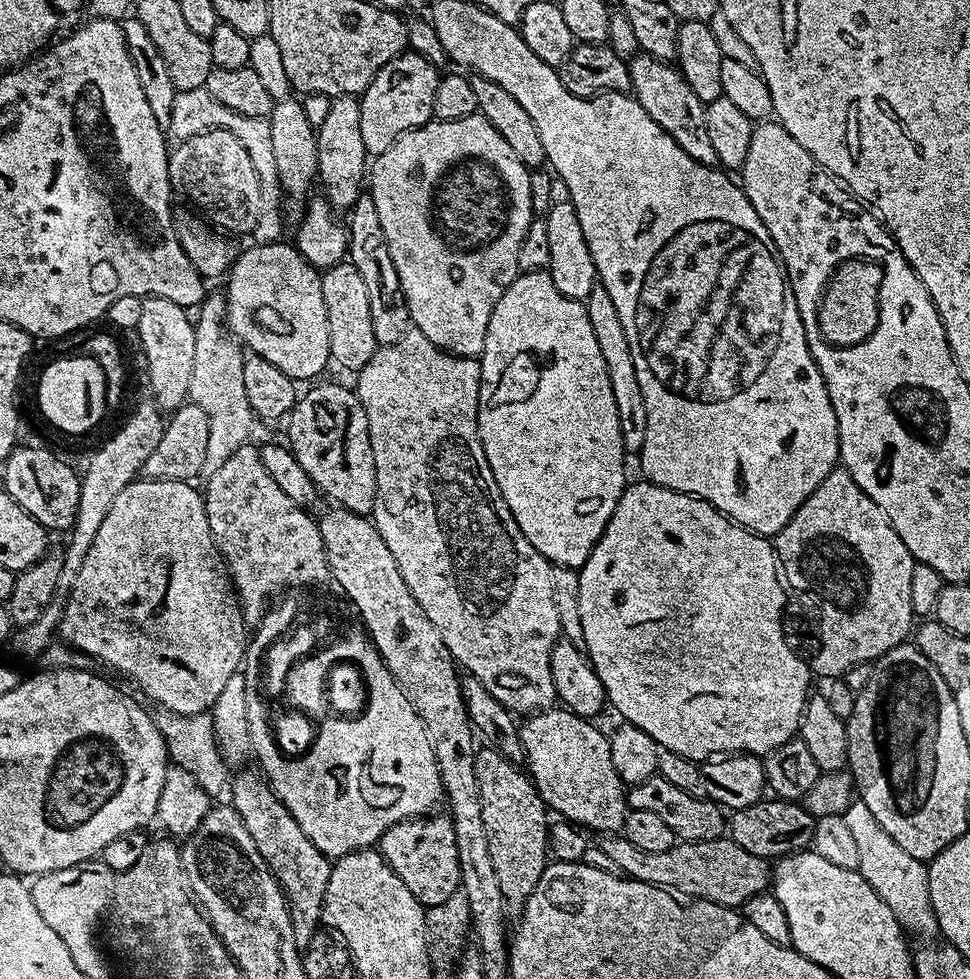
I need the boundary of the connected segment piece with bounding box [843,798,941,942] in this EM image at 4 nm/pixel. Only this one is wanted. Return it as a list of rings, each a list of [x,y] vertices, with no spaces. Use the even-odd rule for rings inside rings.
[[[858,798],[844,811],[846,826],[850,826],[852,837],[858,846],[860,876],[871,888],[890,906],[894,918],[909,937],[921,936],[921,941],[928,942],[941,935],[940,923],[930,898],[930,878],[928,877],[928,864],[918,858],[910,858],[882,826],[878,826],[878,818],[870,814],[870,806]]]

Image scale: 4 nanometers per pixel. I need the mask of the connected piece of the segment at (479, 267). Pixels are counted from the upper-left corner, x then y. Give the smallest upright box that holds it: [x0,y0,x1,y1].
[370,114,534,358]

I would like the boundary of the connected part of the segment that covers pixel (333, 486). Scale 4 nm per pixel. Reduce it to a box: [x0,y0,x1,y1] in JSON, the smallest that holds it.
[287,384,376,517]

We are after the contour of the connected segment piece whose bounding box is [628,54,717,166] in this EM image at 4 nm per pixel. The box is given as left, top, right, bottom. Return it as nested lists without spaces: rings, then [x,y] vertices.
[[[636,54],[628,60],[628,69],[632,83],[631,95],[635,96],[642,110],[646,110],[646,114],[650,114],[650,118],[658,122],[658,126],[662,126],[662,130],[666,130],[674,142],[678,142],[686,155],[699,164],[715,165],[714,145],[710,143],[710,134],[706,134],[706,105],[698,98],[698,94],[694,94],[694,90],[690,90],[679,67],[647,54]]]

